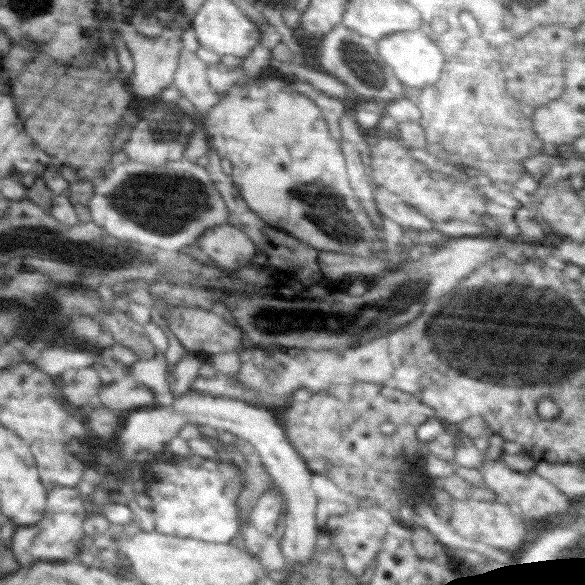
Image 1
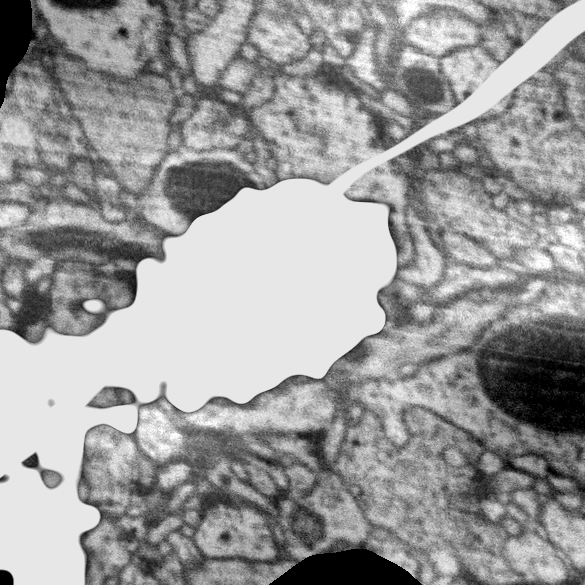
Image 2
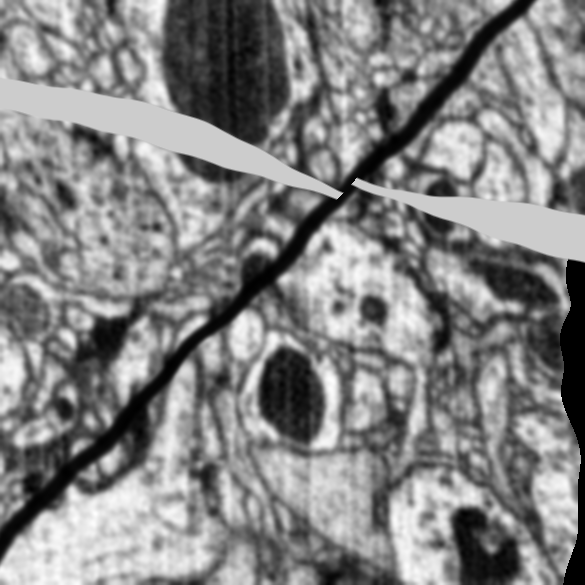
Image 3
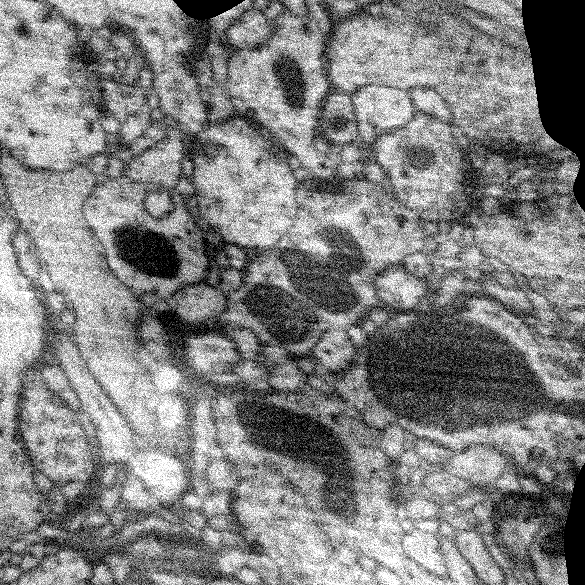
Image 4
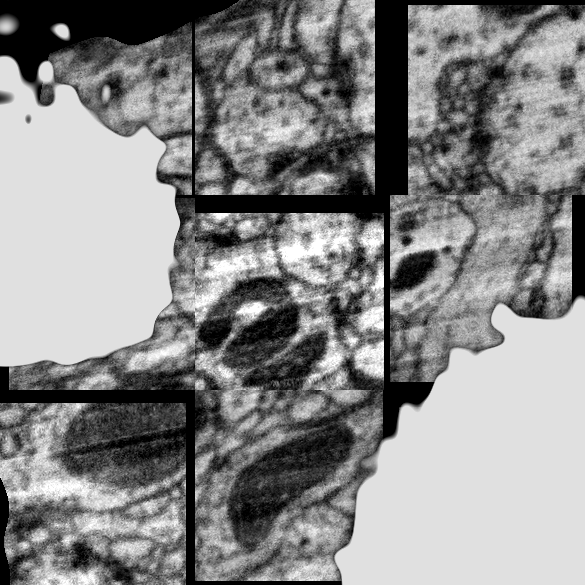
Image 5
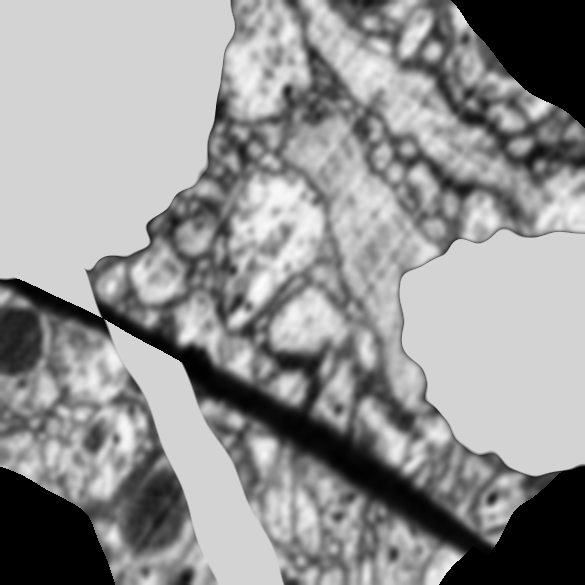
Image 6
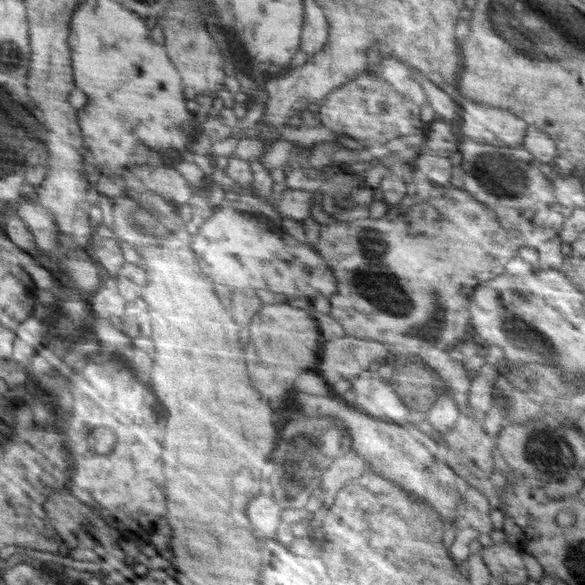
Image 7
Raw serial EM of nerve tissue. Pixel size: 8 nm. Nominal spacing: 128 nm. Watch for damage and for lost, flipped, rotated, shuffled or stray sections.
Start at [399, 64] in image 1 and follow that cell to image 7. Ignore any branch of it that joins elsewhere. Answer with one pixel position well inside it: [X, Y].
[484, 123]

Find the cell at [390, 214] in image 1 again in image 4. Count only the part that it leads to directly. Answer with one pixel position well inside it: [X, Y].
[398, 287]

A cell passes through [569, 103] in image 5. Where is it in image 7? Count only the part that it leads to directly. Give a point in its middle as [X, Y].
[137, 111]

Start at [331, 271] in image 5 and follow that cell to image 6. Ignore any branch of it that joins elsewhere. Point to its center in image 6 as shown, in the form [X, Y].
[158, 274]

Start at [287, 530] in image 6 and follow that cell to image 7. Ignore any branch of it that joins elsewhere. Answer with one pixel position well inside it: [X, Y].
[405, 280]

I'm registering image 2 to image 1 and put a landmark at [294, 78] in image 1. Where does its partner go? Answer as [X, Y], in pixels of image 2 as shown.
[345, 91]

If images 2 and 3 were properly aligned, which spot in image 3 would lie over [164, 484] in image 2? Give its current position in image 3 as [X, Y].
[41, 460]

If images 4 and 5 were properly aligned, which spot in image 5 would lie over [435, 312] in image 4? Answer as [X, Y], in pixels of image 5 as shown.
[160, 367]

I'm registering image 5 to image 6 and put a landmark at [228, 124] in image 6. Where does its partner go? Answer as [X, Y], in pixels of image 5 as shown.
[477, 161]

